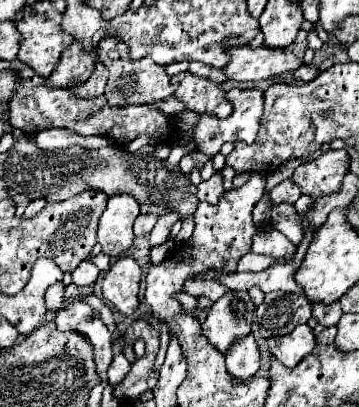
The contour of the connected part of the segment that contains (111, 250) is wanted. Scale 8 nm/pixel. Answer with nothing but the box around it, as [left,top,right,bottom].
[97,195,139,257]

